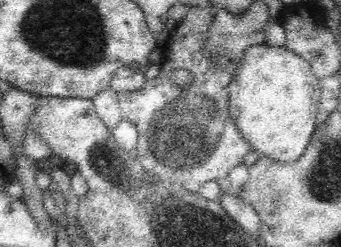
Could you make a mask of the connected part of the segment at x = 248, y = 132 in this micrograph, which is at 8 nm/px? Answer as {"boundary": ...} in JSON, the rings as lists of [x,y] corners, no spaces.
{"boundary":[[[265,43],[253,45],[246,49],[242,61],[237,64],[227,90],[230,118],[251,151],[256,151],[259,156],[268,157],[279,163],[292,163],[302,157],[313,132],[317,129],[316,115],[321,101],[319,79],[314,75],[311,65],[304,57],[294,53],[285,45],[280,47]]]}

